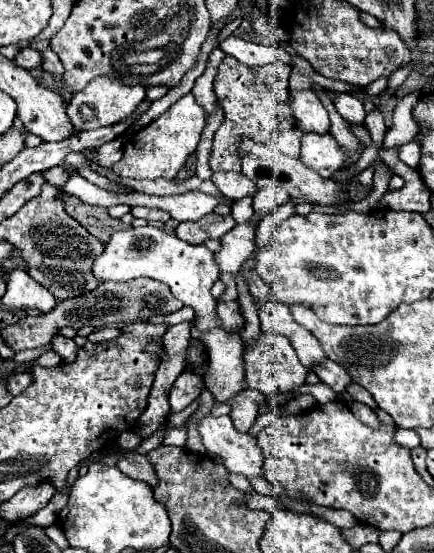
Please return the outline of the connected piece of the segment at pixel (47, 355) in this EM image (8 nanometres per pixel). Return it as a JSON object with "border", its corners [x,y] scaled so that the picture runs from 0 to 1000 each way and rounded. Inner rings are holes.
{"border":[[[111,633],[92,647],[83,647],[69,662],[106,662],[106,665],[120,665],[120,662],[134,662],[138,655],[143,655],[143,647],[124,633]]]}

